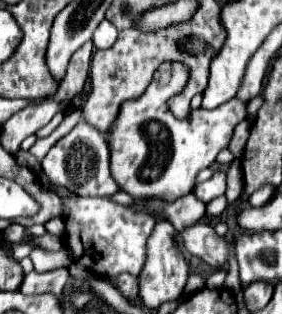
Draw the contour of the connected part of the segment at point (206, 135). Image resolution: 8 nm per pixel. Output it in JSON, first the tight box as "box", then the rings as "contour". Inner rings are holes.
{"box":[107,63,247,201],"contour":[[[163,63],[155,75],[153,81],[149,83],[147,91],[133,101],[125,101],[119,109],[119,115],[115,117],[113,125],[107,131],[107,145],[111,151],[111,175],[117,181],[117,185],[121,189],[125,189],[131,197],[135,199],[161,199],[161,201],[175,201],[187,193],[193,191],[195,187],[195,177],[201,169],[211,167],[217,153],[221,149],[227,147],[231,133],[235,129],[235,125],[239,121],[245,119],[245,107],[247,103],[239,101],[239,99],[231,99],[225,105],[217,107],[215,111],[205,111],[205,109],[197,109],[191,111],[189,117],[185,119],[175,119],[173,113],[167,107],[167,99],[177,95],[177,91],[181,91],[181,87],[187,83],[187,71],[185,65],[181,63]]]}

